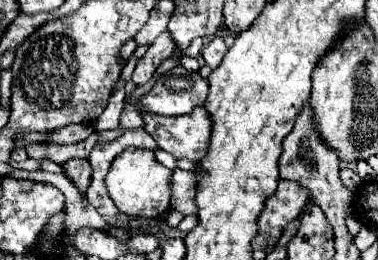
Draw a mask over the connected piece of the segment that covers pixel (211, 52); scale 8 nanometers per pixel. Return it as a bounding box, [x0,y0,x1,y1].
[203,36,227,70]

